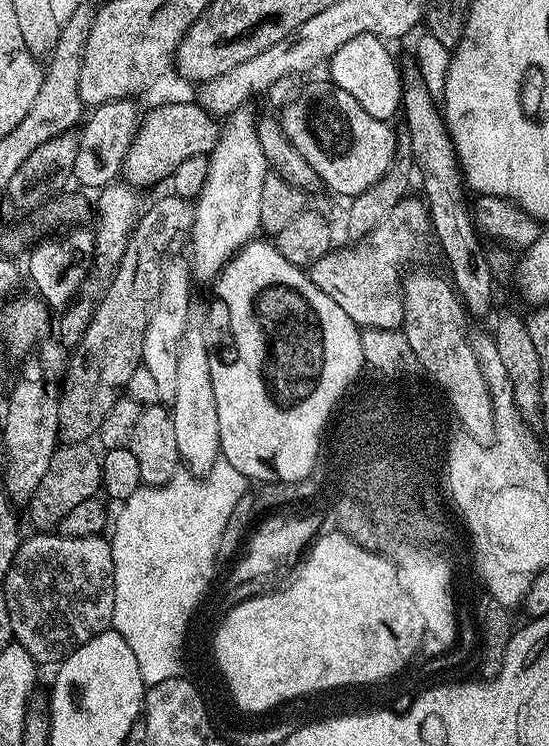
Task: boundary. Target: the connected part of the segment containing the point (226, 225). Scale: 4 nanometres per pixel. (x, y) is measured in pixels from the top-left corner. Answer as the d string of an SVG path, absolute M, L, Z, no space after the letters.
M244 106L237 108L223 121L220 134L216 137L216 145L208 156L206 186L202 186L200 195L194 200L194 222L190 233L190 244L192 240L190 271L197 281L198 279L215 281L220 271L224 269L224 263L261 231L258 205L262 203L262 182L266 182L270 169L266 162L266 154L262 154L262 146L258 142L257 113L247 110L248 108Z

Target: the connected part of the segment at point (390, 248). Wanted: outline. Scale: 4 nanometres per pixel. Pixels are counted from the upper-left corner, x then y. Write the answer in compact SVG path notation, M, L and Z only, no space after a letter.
M408 194L364 237L349 243L349 248L337 247L307 265L310 282L330 294L352 321L361 329L399 329L403 320L402 277L407 260L420 260L433 235L428 206L419 195Z

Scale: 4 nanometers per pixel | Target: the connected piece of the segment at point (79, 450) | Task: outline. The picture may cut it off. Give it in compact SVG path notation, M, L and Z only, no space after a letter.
M85 442L81 444L63 444L56 449L54 458L46 461L44 473L40 480L35 481L36 489L28 500L26 511L28 520L36 530L55 529L66 516L67 511L78 502L86 502L86 498L97 495L101 491L100 462L101 457L91 448L92 444Z

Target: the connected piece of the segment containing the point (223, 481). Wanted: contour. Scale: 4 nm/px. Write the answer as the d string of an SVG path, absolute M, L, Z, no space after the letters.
M217 458L212 468L204 476L194 476L187 470L177 471L169 481L162 485L156 487L142 486L119 505L120 513L117 516L115 513L114 523L110 528L110 533L112 532L110 543L112 557L114 558L114 614L112 615L111 627L118 634L122 634L122 638L126 638L130 650L134 650L134 658L138 658L138 670L142 673L144 685L151 686L158 682L166 682L166 678L181 675L180 651L184 648L184 631L189 630L193 615L198 609L196 607L199 606L200 599L203 598L204 591L207 590L208 583L211 582L212 575L216 572L216 566L218 566L216 556L222 530L225 529L226 522L229 521L230 514L233 513L234 506L238 503L238 498L247 493L249 488L250 481L247 476L242 475L238 470L234 470L234 466L230 466L230 462L226 462L223 458Z

